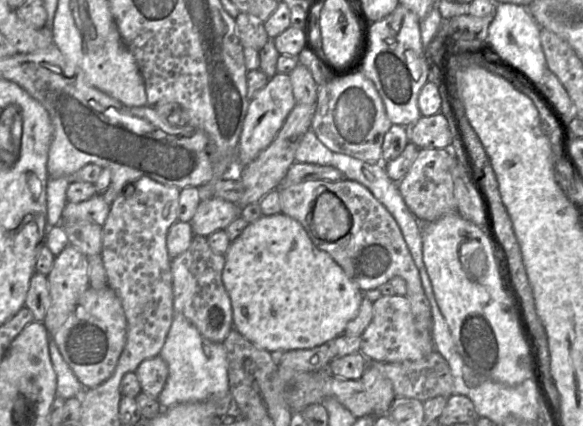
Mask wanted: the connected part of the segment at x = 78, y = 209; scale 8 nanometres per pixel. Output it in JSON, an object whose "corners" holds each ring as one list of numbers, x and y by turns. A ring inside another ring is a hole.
{"corners":[[96,193,90,199,79,203,67,202,62,211,59,225,87,220,102,226,109,211,110,205,103,199,101,194]]}

